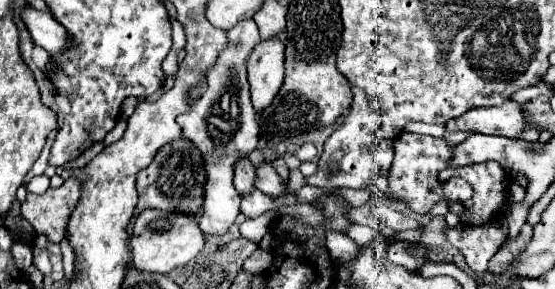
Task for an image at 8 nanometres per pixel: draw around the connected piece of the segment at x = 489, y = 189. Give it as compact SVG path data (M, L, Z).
M474 163L470 167L448 167L440 173L442 181L448 181L450 177L464 177L472 189L474 197L464 205L470 213L470 219L474 223L484 223L490 219L496 219L500 213L500 203L504 201L502 191L508 189L508 179L498 163Z

